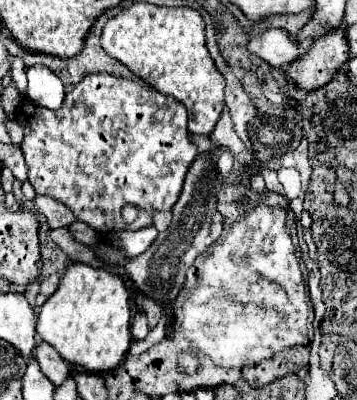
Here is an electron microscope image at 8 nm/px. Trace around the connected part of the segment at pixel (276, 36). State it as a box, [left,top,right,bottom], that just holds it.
[249,29,301,69]

